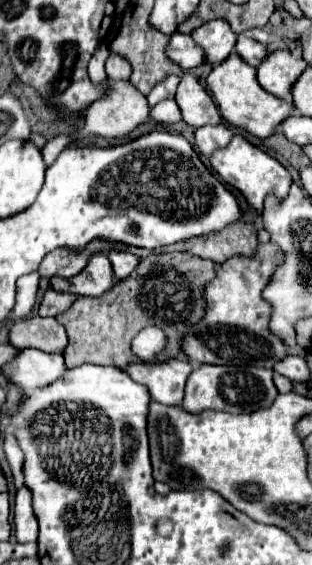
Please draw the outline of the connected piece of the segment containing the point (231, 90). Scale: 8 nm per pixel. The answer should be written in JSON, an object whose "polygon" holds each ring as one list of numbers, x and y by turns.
{"polygon":[[232,53,220,65,216,65,212,69,212,73,208,75,206,83,216,99,216,105,220,109,222,117,230,125,240,127,240,129,256,135,258,139,266,139,266,137,274,135,278,131,280,123,294,113,292,99,280,99,280,97,274,97,268,91,264,91,260,87,260,83,256,81,256,69,250,67,246,61,242,61,236,53]]}

